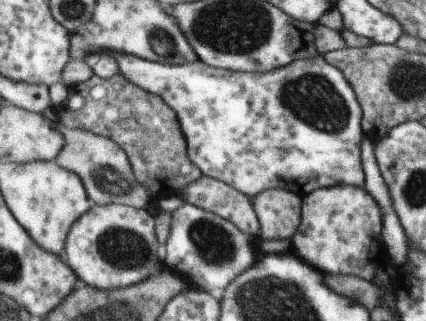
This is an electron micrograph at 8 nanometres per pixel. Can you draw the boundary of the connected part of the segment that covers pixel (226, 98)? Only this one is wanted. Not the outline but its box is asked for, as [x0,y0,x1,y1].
[89,50,364,199]

